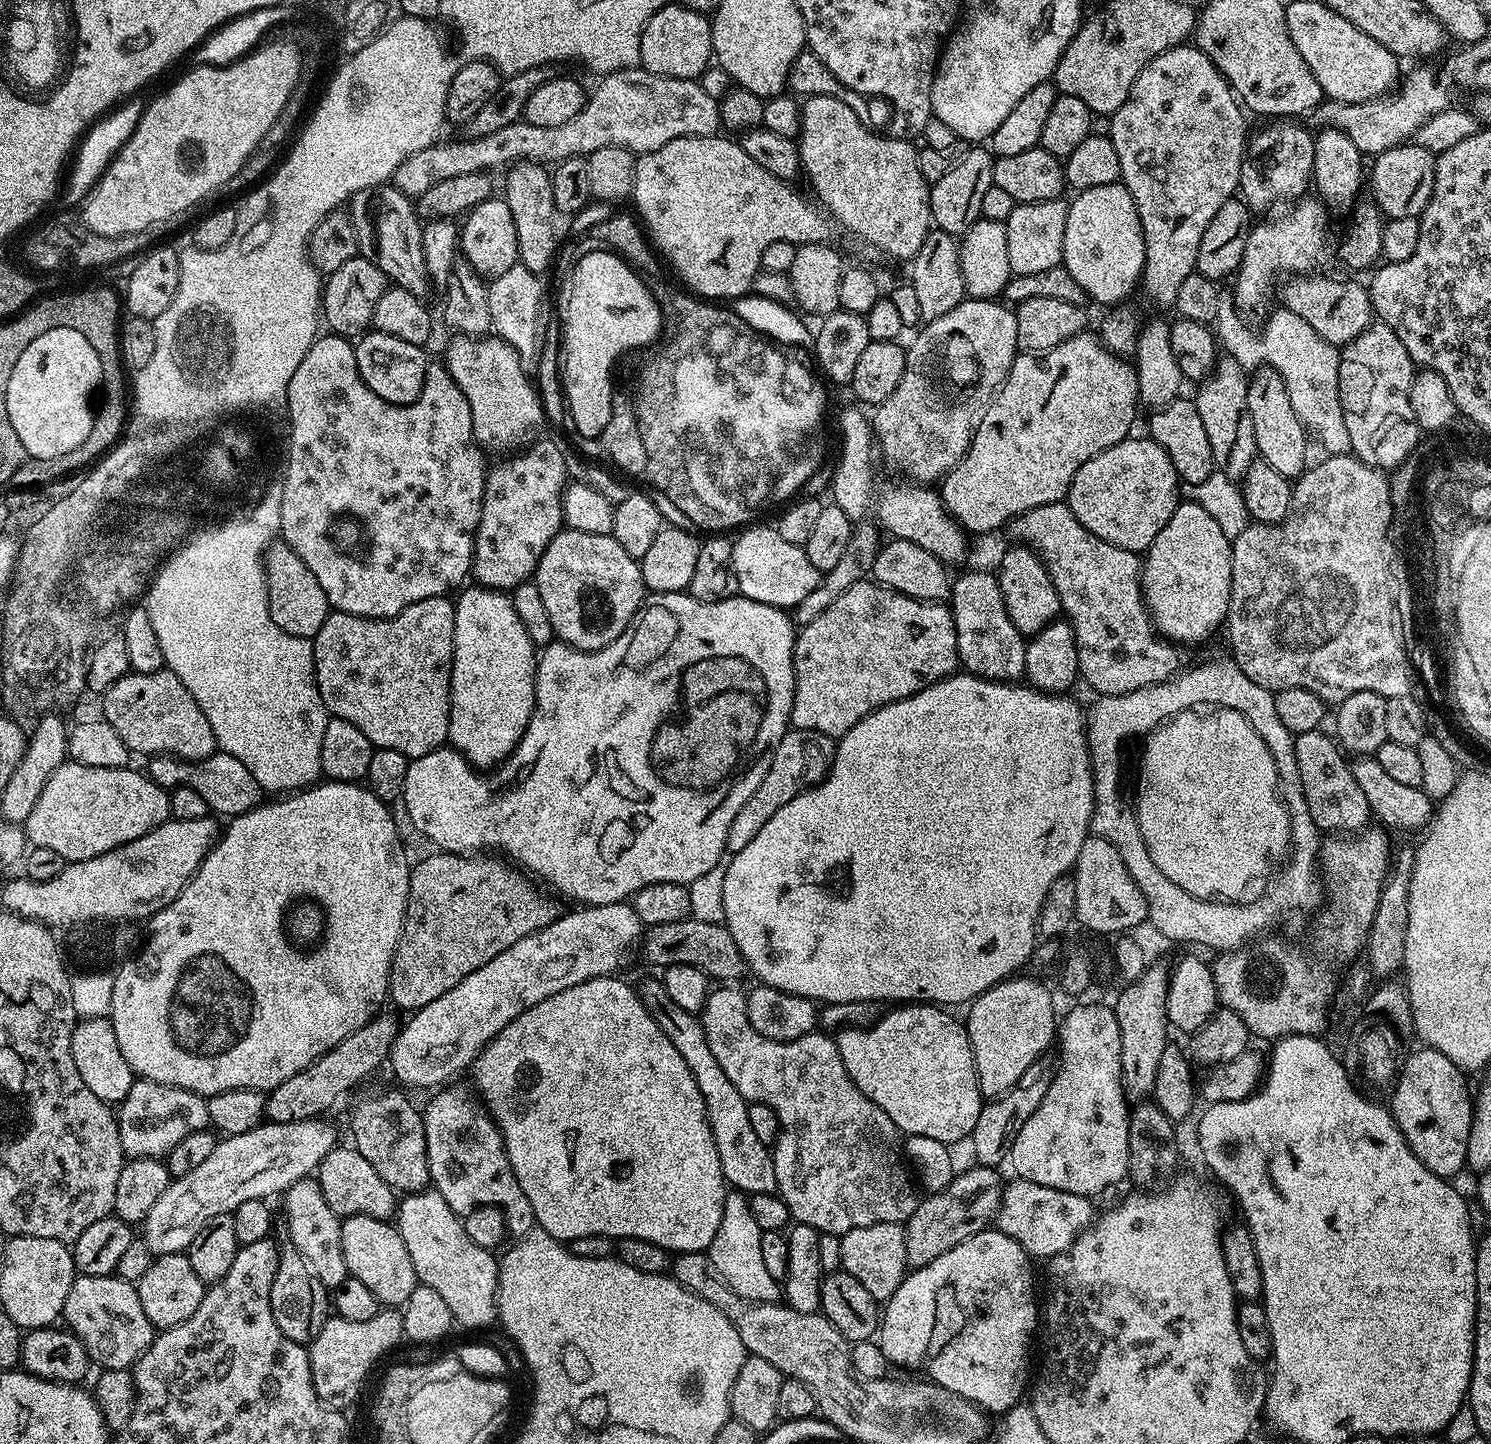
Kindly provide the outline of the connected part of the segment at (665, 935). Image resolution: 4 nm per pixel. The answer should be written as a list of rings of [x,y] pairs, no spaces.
[[[693,918],[682,922],[666,922],[662,926],[648,928],[642,936],[642,948],[643,944],[645,962],[657,964],[660,970],[669,968],[671,964],[685,964],[702,970],[716,982],[736,982],[746,972],[738,942],[734,942],[723,923],[702,922]]]

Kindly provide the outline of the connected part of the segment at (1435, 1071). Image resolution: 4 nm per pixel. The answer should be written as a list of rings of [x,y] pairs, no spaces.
[[[1423,1046],[1409,1051],[1408,1057],[1400,1068],[1400,1074],[1396,1077],[1396,1086],[1390,1093],[1390,1111],[1400,1127],[1400,1133],[1406,1138],[1410,1150],[1435,1176],[1456,1178],[1460,1171],[1465,1171],[1468,1162],[1468,1139],[1470,1138],[1470,1126],[1472,1125],[1472,1109],[1474,1096],[1468,1092],[1469,1077],[1446,1054],[1438,1054],[1438,1050]]]

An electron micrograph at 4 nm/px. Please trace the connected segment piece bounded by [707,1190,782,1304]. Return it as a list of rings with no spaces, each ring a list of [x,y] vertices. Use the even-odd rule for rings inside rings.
[[[735,1190],[729,1191],[724,1198],[722,1210],[722,1226],[718,1226],[718,1234],[714,1234],[714,1242],[708,1247],[708,1257],[714,1262],[718,1274],[726,1278],[726,1282],[744,1300],[758,1304],[770,1304],[779,1301],[782,1296],[781,1285],[766,1271],[762,1263],[762,1238],[758,1222],[750,1214],[748,1196]]]

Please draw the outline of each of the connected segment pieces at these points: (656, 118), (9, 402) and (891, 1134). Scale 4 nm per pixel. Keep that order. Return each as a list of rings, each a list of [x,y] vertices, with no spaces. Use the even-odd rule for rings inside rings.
[[[639,66],[607,73],[601,80],[604,81],[593,92],[591,89],[584,109],[574,114],[570,122],[562,122],[562,126],[517,122],[494,130],[494,134],[452,140],[449,144],[437,142],[426,150],[418,150],[418,154],[410,154],[392,175],[391,183],[402,194],[418,198],[438,186],[438,182],[458,178],[458,174],[488,172],[524,161],[555,166],[575,156],[587,158],[594,150],[602,150],[602,146],[622,146],[634,154],[643,154],[674,142],[674,138],[715,136],[721,131],[718,100],[706,94],[695,80],[655,76]]]
[[[51,328],[46,330],[46,334],[42,334],[42,338],[34,338],[34,342],[30,342],[30,346],[26,346],[26,350],[22,350],[22,358],[18,358],[18,362],[14,362],[14,374],[10,375],[10,386],[6,386],[6,410],[10,414],[10,426],[14,426],[18,438],[22,438],[24,448],[28,453],[38,458],[54,458],[56,453],[70,451],[85,442],[92,429],[92,418],[94,415],[94,396],[92,400],[92,391],[95,388],[97,391],[101,384],[98,354],[94,350],[94,346],[90,346],[90,342],[86,342],[86,338],[82,338],[82,334],[78,334],[78,330]]]
[[[736,986],[713,987],[699,1017],[718,1066],[722,1066],[738,1094],[751,1103],[770,1106],[770,1110],[778,1114],[780,1133],[771,1149],[776,1192],[786,1202],[788,1215],[795,1223],[839,1237],[862,1226],[908,1223],[916,1209],[918,1195],[902,1151],[901,1133],[894,1122],[890,1122],[886,1110],[870,1102],[870,1098],[854,1086],[831,1035],[817,1030],[790,1042],[762,1038],[762,1034],[750,1026],[745,993],[740,993]]]

